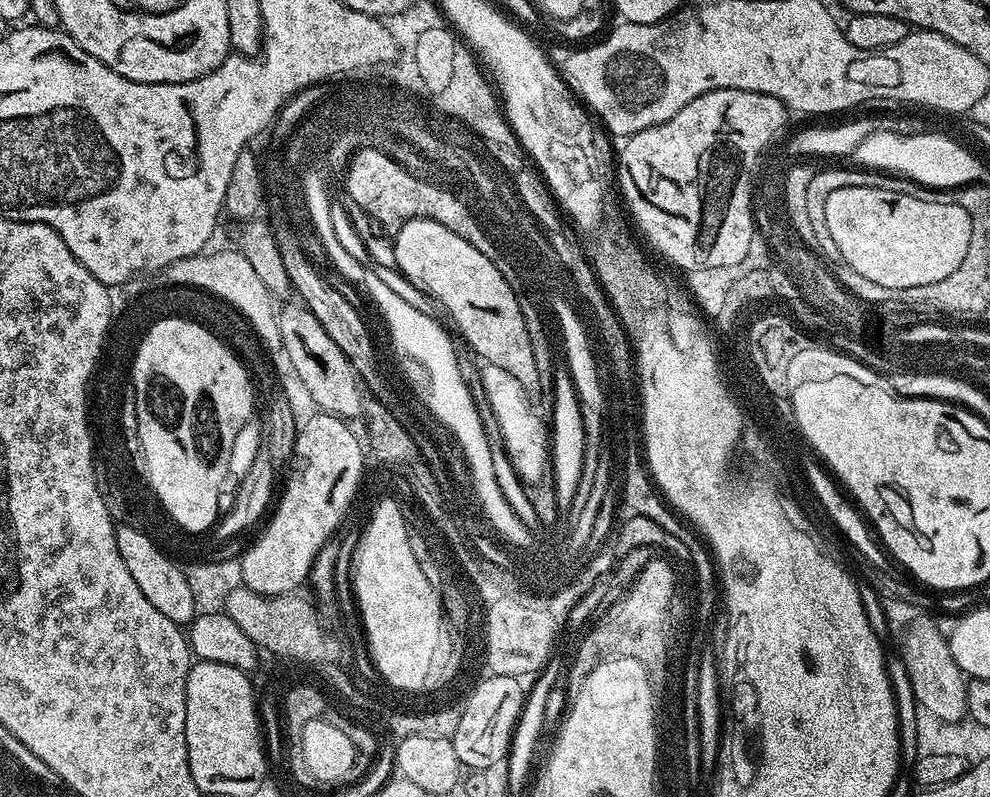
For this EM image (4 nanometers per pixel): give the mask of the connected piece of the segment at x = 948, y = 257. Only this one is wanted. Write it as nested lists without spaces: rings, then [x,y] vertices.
[[[862,186],[834,190],[834,194],[830,194],[830,198],[826,198],[826,222],[823,227],[828,231],[827,239],[837,244],[845,262],[870,281],[888,287],[916,287],[942,282],[942,278],[946,278],[946,274],[954,274],[954,270],[958,270],[962,258],[966,258],[966,246],[970,246],[970,213],[962,210],[962,206],[942,202],[921,202],[919,198],[909,198],[907,194],[894,194],[891,190],[868,189]]]

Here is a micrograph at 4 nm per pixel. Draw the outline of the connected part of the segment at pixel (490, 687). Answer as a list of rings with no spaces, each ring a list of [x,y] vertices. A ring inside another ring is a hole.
[[[490,674],[482,681],[482,686],[476,691],[474,698],[470,700],[468,710],[466,710],[464,717],[460,718],[458,728],[451,738],[456,756],[463,767],[470,770],[487,770],[494,762],[507,755],[516,721],[518,721],[526,701],[526,690],[525,687],[522,688],[521,684],[523,683],[519,677],[498,674]]]

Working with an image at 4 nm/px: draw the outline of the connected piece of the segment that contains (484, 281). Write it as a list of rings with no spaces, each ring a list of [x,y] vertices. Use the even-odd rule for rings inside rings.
[[[421,218],[407,220],[395,233],[394,243],[398,271],[452,315],[468,347],[485,365],[493,364],[508,371],[528,392],[530,384],[542,386],[518,298],[482,250],[458,238],[454,230]]]

